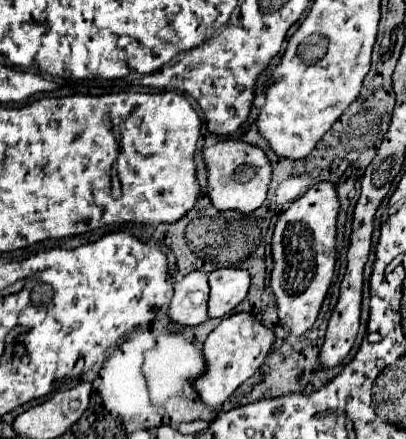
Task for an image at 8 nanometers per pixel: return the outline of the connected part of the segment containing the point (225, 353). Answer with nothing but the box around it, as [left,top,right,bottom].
[195,312,275,408]

